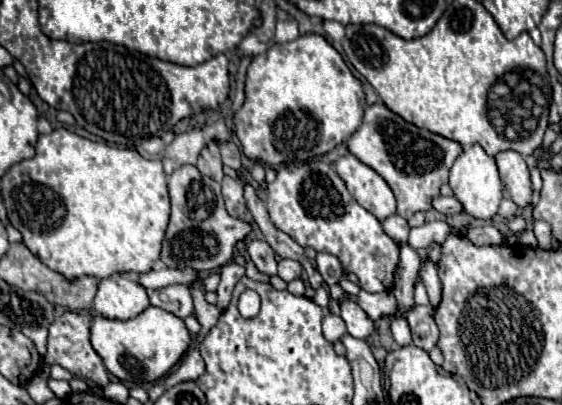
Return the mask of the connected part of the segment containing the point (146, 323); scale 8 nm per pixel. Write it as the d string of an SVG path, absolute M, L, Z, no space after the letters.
M148 306L142 314L126 322L96 314L90 326L90 342L96 354L104 360L108 372L112 372L120 380L144 384L162 378L182 358L182 354L190 346L190 332L178 316L162 308Z

